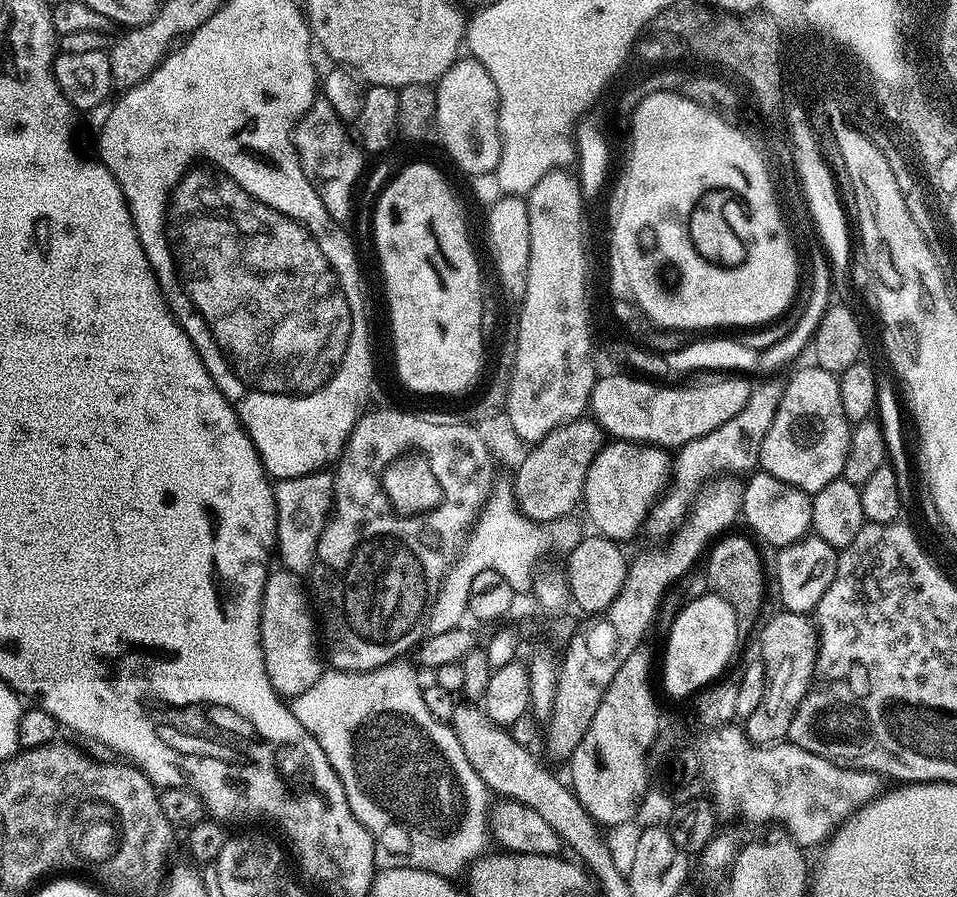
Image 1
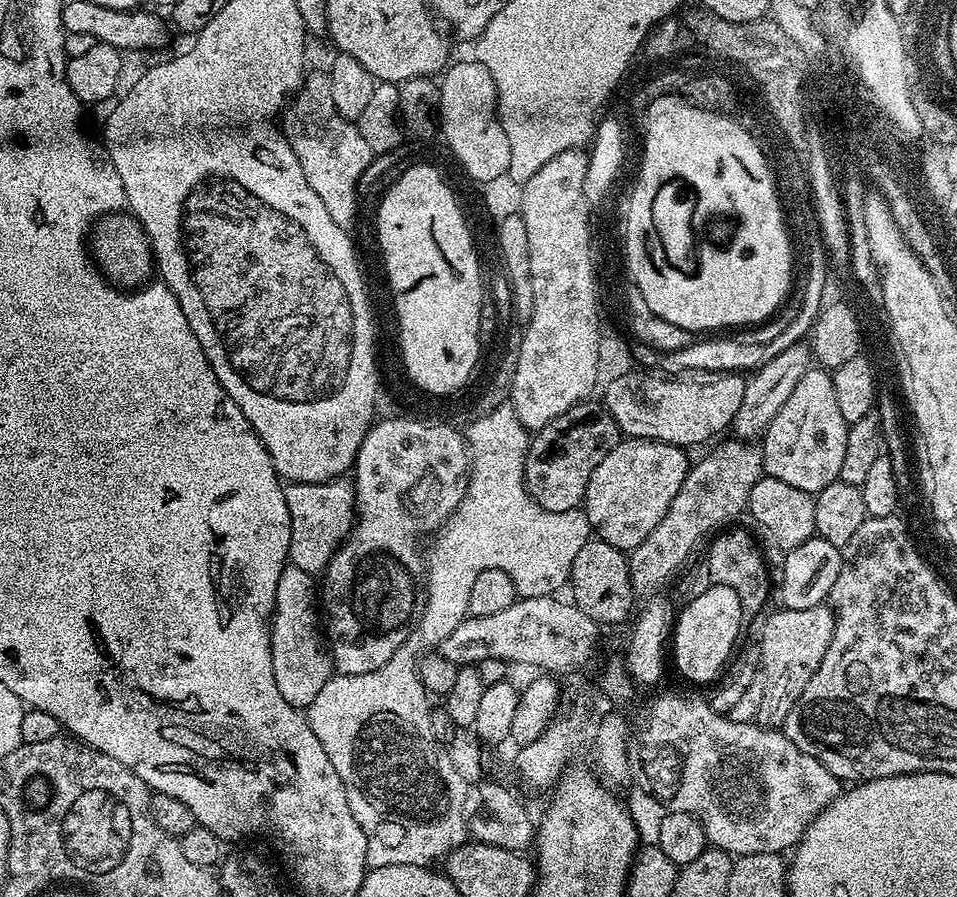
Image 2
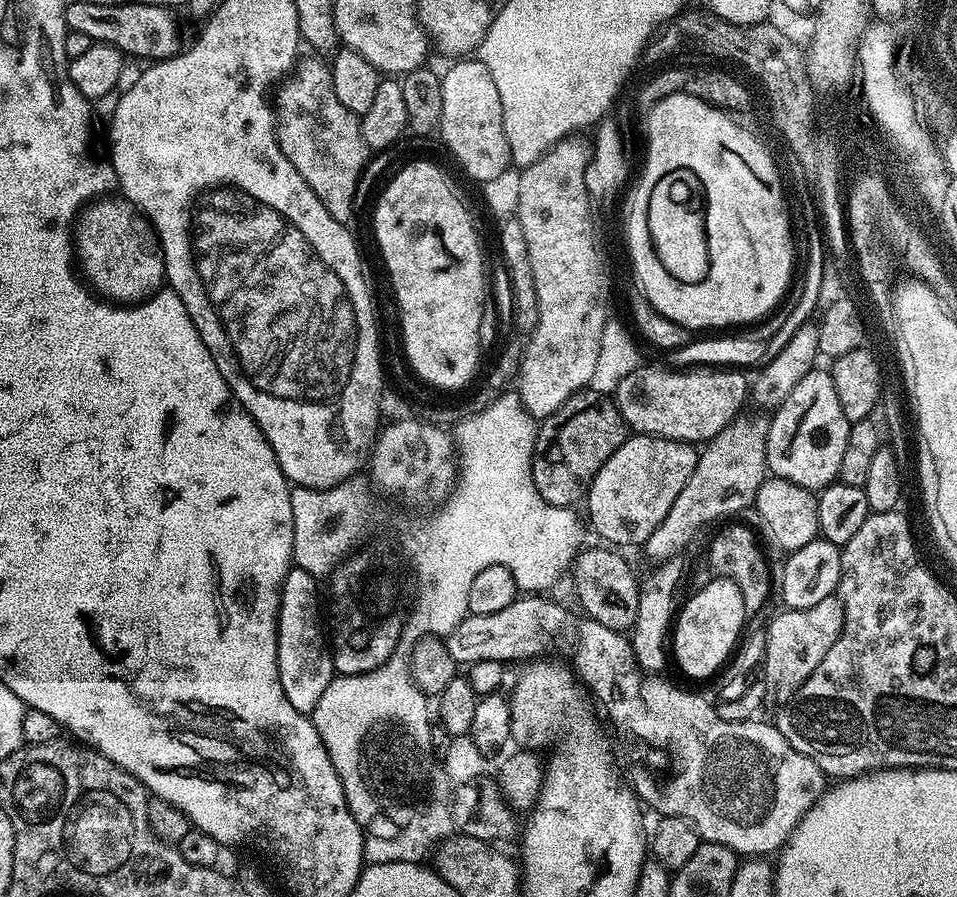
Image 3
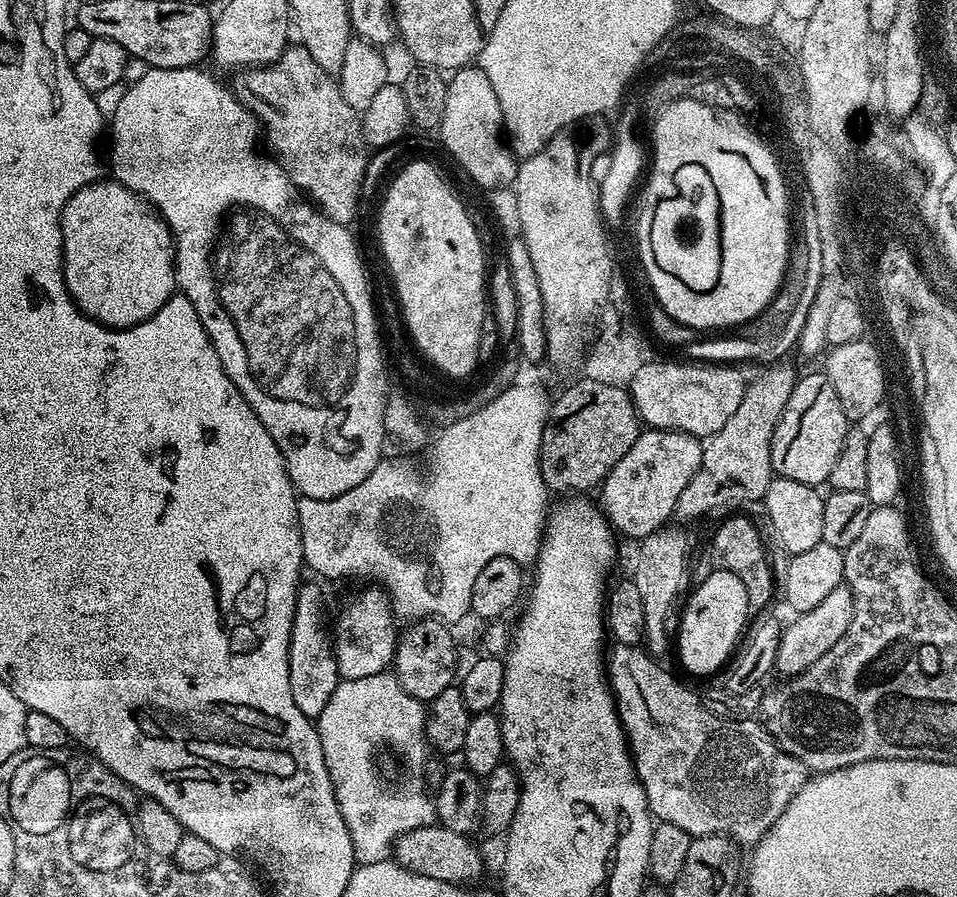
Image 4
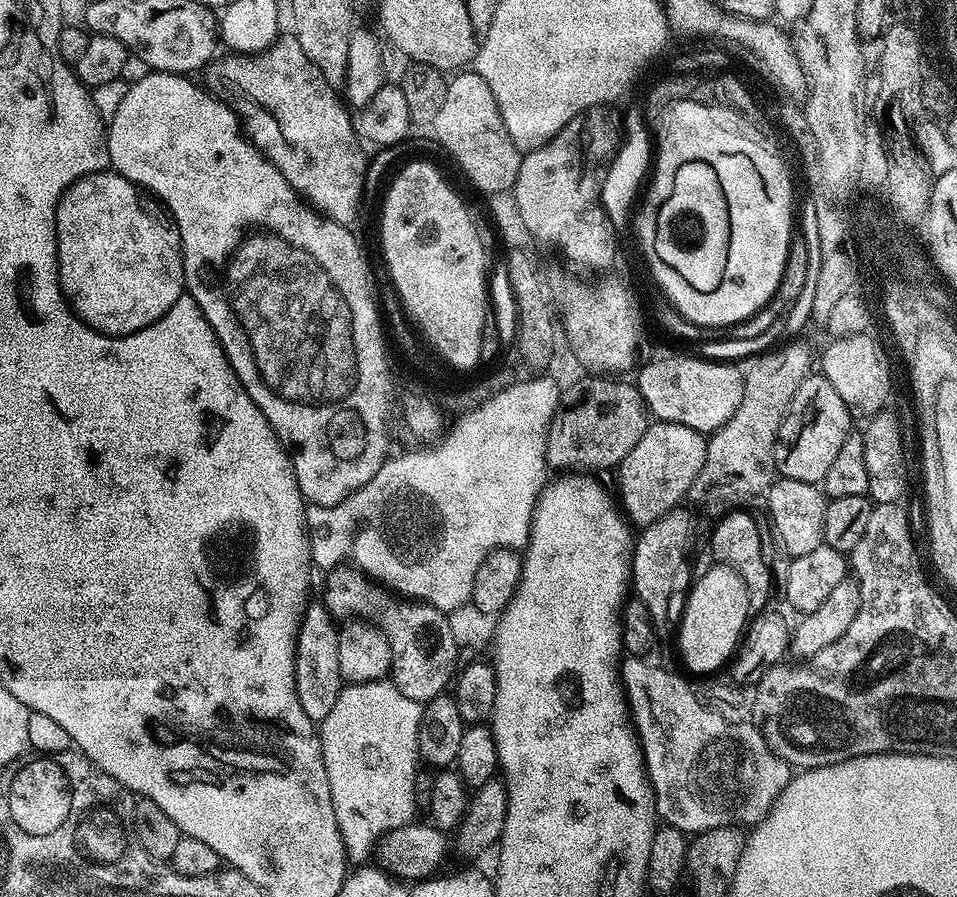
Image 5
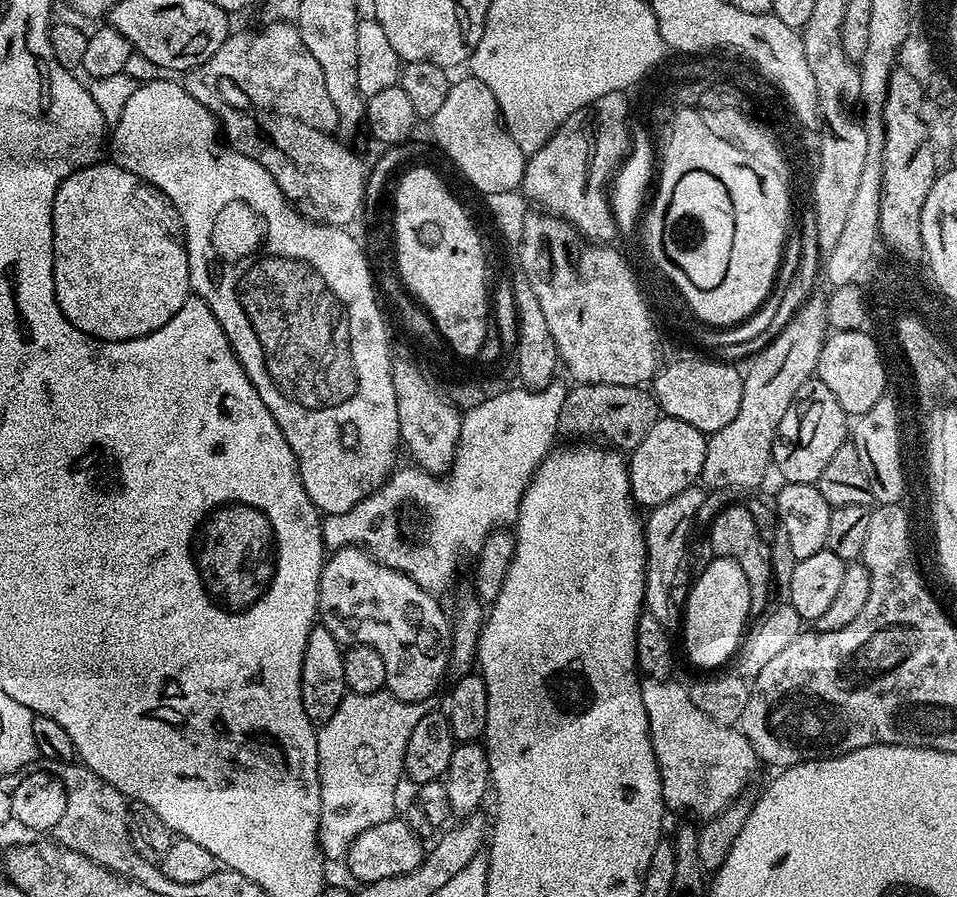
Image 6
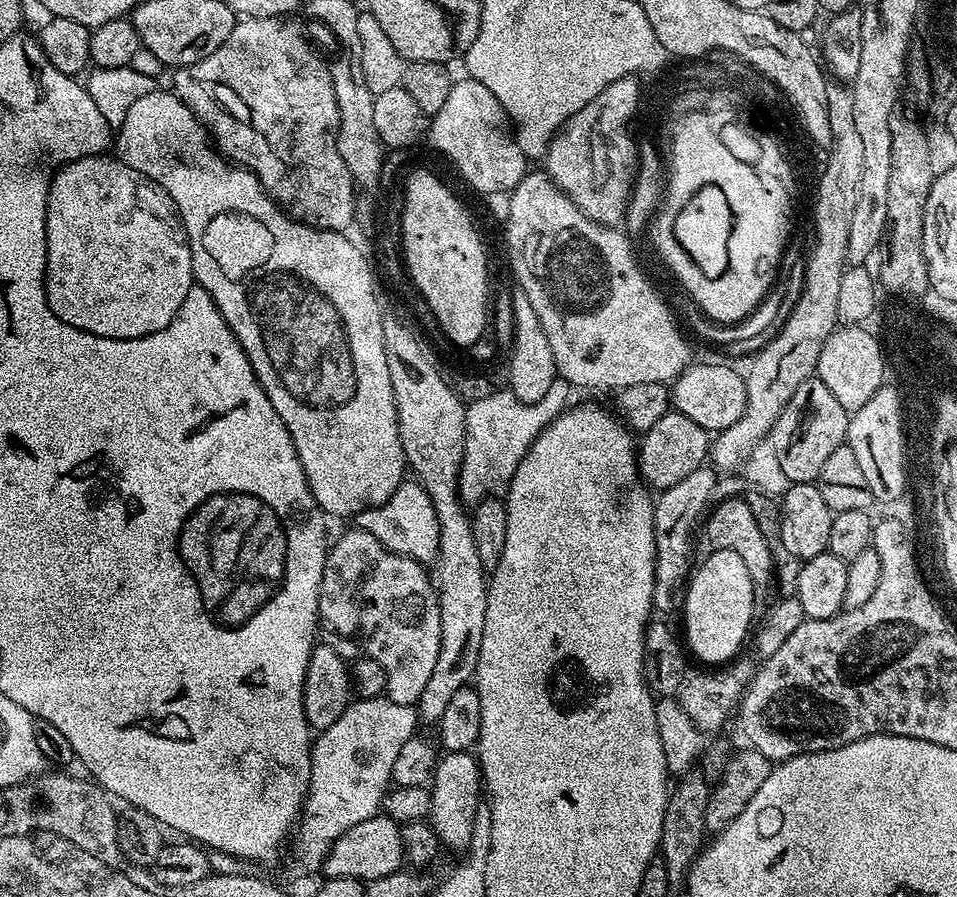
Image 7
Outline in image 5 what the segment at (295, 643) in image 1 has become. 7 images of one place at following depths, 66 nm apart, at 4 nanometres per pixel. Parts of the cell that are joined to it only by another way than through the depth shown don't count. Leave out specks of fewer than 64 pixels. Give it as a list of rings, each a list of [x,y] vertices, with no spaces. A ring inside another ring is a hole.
[[[312,602],[304,610],[304,617],[296,639],[296,665],[294,678],[298,690],[298,702],[302,702],[302,710],[306,710],[306,718],[319,722],[330,714],[334,702],[338,702],[338,694],[344,689],[345,682],[342,670],[338,670],[338,638],[340,628],[323,603]]]

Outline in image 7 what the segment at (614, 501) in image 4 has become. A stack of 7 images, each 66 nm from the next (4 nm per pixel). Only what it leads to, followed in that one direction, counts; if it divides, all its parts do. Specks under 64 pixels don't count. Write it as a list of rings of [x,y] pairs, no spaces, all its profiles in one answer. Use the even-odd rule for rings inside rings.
[[[669,410],[665,416],[658,418],[658,422],[654,422],[654,426],[643,433],[638,444],[638,459],[643,475],[647,483],[656,490],[674,486],[674,482],[682,482],[686,474],[694,474],[694,470],[698,470],[709,456],[710,434],[705,428],[698,426],[698,422],[675,410]]]

